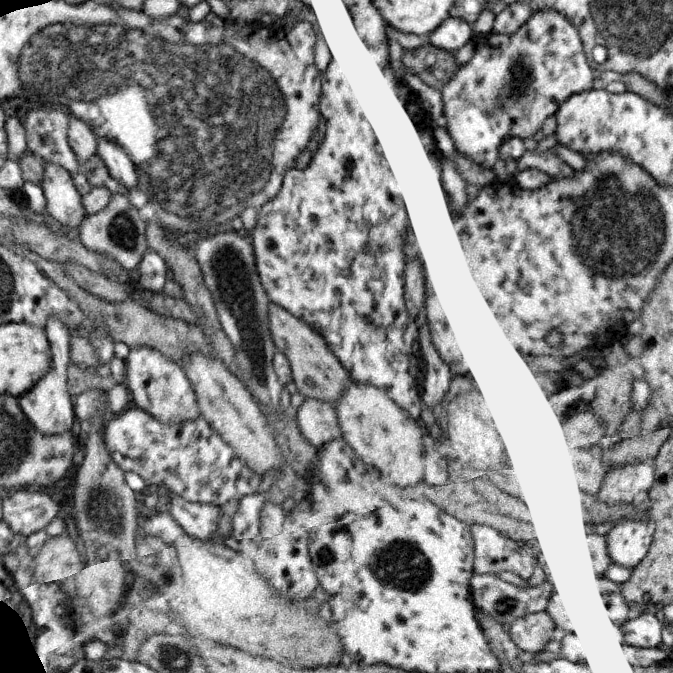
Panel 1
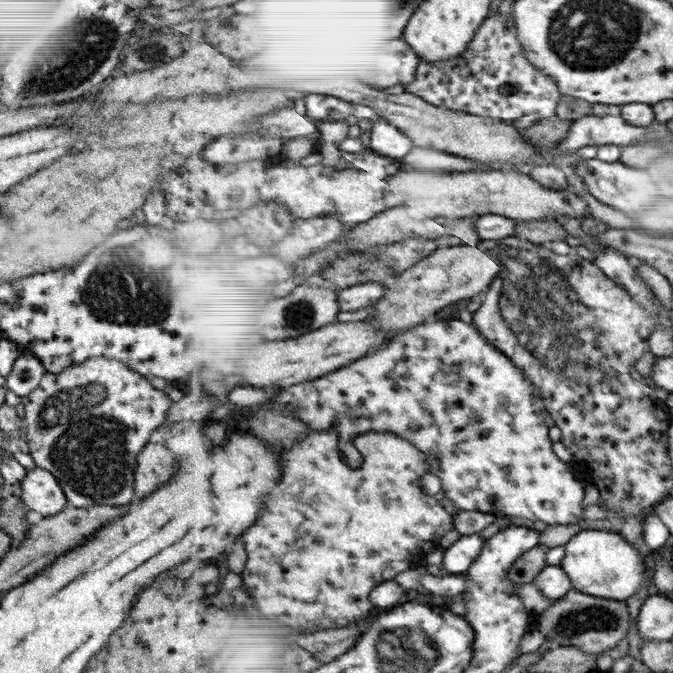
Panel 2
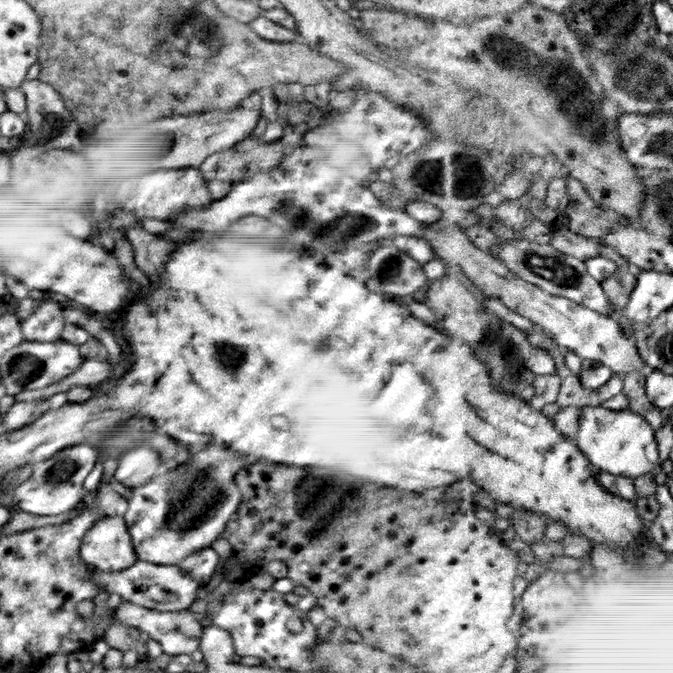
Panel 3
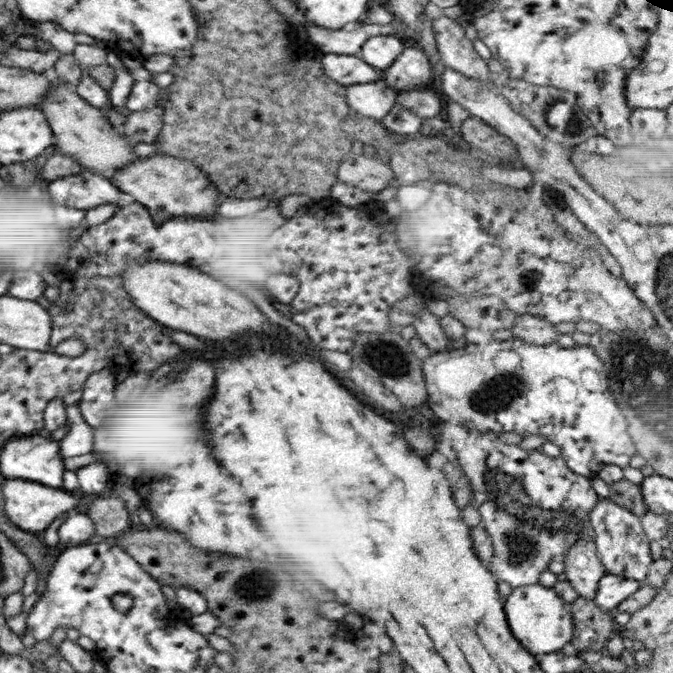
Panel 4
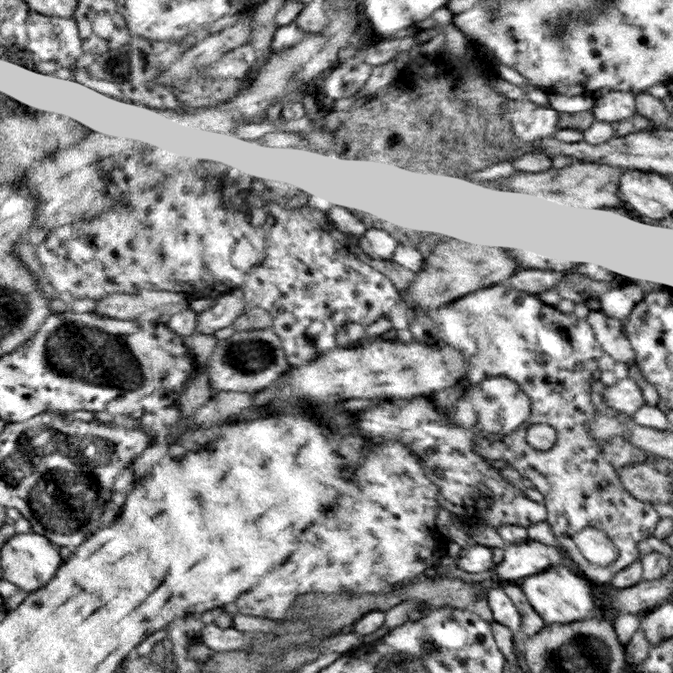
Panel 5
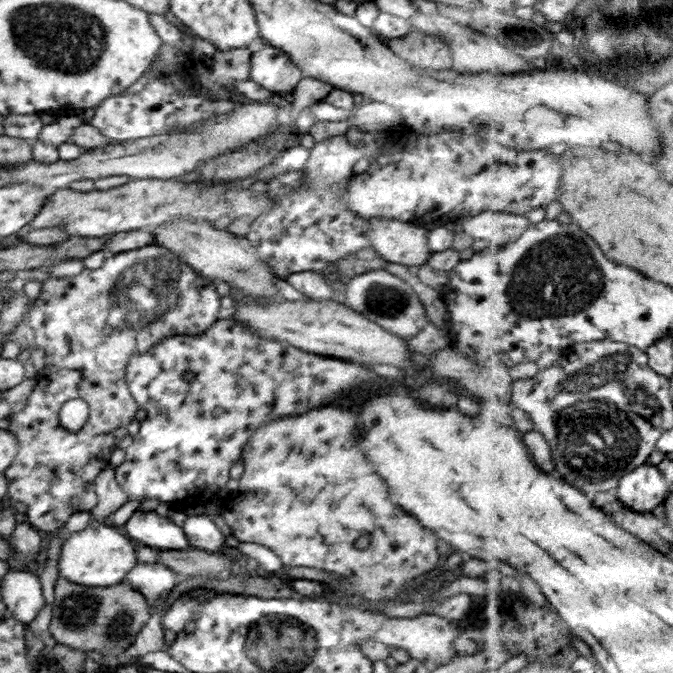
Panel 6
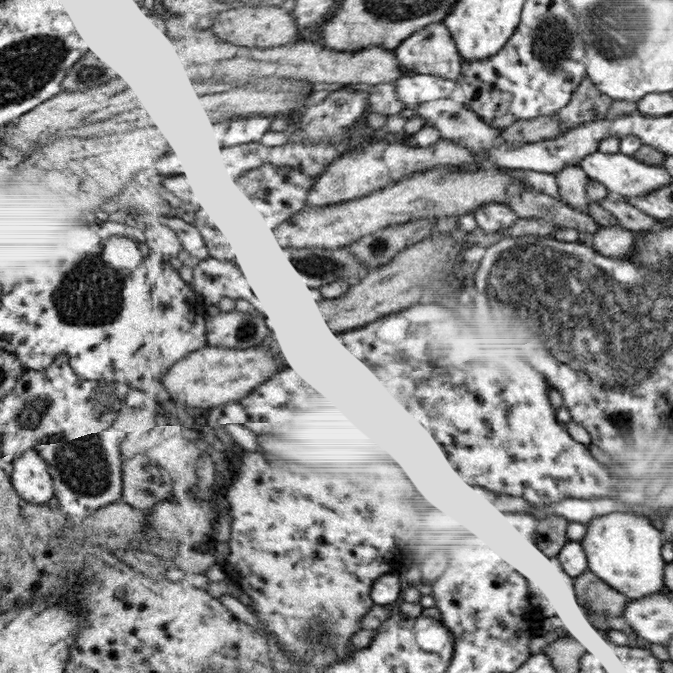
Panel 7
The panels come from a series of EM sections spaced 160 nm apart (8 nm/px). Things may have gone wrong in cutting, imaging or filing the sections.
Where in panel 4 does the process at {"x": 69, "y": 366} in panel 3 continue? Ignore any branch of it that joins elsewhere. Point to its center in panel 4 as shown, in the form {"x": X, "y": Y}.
{"x": 22, "y": 324}

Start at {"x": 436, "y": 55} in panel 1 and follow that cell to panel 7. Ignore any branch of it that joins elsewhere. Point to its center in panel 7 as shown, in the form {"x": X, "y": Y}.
{"x": 552, "y": 532}

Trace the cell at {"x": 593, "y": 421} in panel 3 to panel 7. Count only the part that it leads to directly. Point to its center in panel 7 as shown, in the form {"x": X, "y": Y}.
{"x": 30, "y": 480}

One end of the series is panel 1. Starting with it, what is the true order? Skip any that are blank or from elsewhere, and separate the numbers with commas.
1, 7, 2, 6, 5, 4, 3

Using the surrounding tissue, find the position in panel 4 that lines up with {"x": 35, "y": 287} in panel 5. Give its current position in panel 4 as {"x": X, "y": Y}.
{"x": 600, "y": 322}

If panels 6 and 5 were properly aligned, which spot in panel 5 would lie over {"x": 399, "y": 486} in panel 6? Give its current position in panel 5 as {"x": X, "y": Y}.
{"x": 262, "y": 540}

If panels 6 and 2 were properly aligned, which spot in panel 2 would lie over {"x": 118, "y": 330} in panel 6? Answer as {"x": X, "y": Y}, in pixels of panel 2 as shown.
{"x": 568, "y": 339}

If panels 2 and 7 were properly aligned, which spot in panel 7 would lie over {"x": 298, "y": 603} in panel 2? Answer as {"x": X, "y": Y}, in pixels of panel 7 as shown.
{"x": 292, "y": 596}

